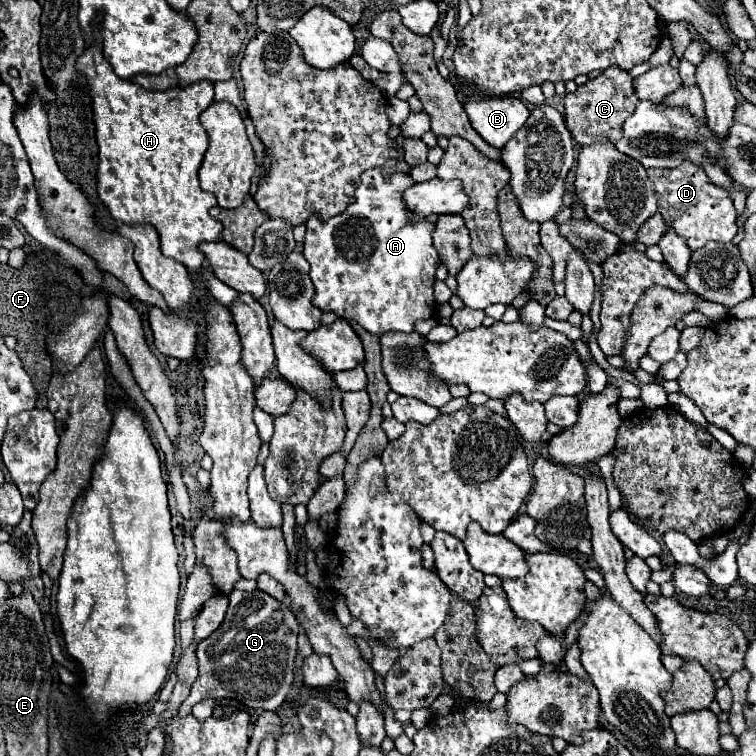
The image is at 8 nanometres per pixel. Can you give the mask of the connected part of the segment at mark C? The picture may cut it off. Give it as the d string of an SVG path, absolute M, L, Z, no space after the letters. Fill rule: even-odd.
M610 67L596 79L590 79L578 87L574 93L566 93L566 127L578 145L596 143L598 139L616 143L622 137L622 123L628 119L628 115L632 115L632 111L636 111L636 105L640 103L632 83L634 77L626 69Z

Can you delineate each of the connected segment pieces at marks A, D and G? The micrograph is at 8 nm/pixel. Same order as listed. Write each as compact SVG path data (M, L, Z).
M388 159L386 167L368 169L362 175L362 183L356 187L354 203L340 215L320 221L318 215L306 221L308 231L304 237L304 257L310 263L310 277L316 289L314 303L322 311L334 311L338 317L358 321L366 331L374 335L384 335L388 331L412 333L416 321L434 317L434 281L436 269L440 265L438 251L432 243L432 231L436 223L430 223L428 217L420 217L414 211L408 211L402 195L416 183L410 173L396 171L384 175L388 167L396 167L398 159Z
M690 161L682 163L676 169L648 169L648 177L658 191L658 211L668 225L676 229L678 235L686 239L686 245L694 251L704 247L708 241L728 243L736 235L736 209L728 191L716 187L702 167L692 165Z
M258 589L232 591L224 623L196 649L200 675L194 681L190 699L230 697L252 709L276 711L286 699L292 683L296 639L298 621L286 603Z

